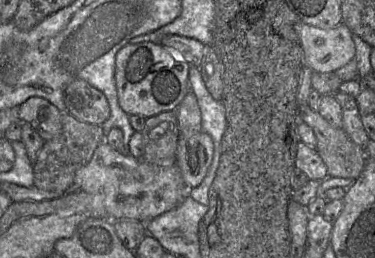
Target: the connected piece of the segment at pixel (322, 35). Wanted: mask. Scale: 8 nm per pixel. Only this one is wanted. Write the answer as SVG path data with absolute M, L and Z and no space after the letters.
M302 23L300 39L305 63L313 72L336 72L355 58L353 33L343 23L330 29Z

